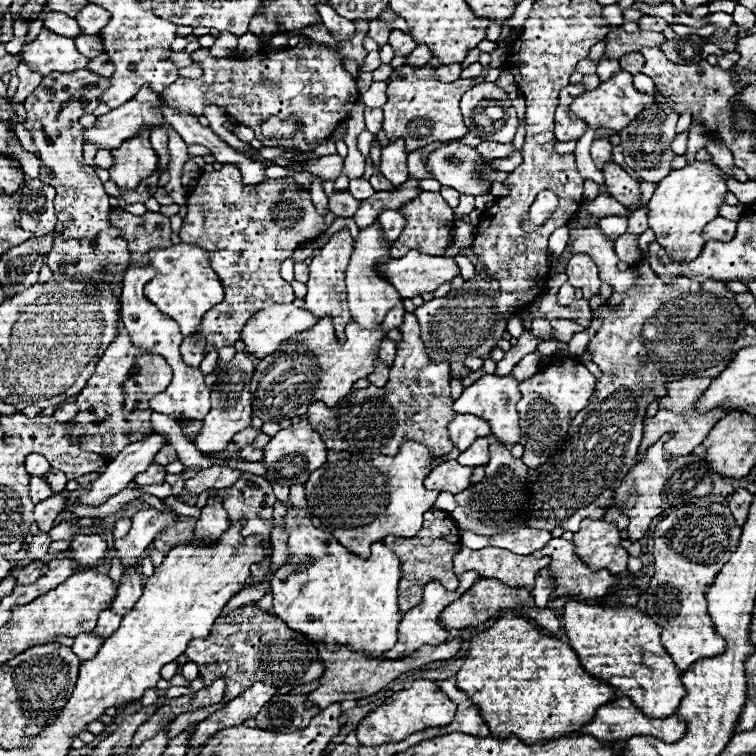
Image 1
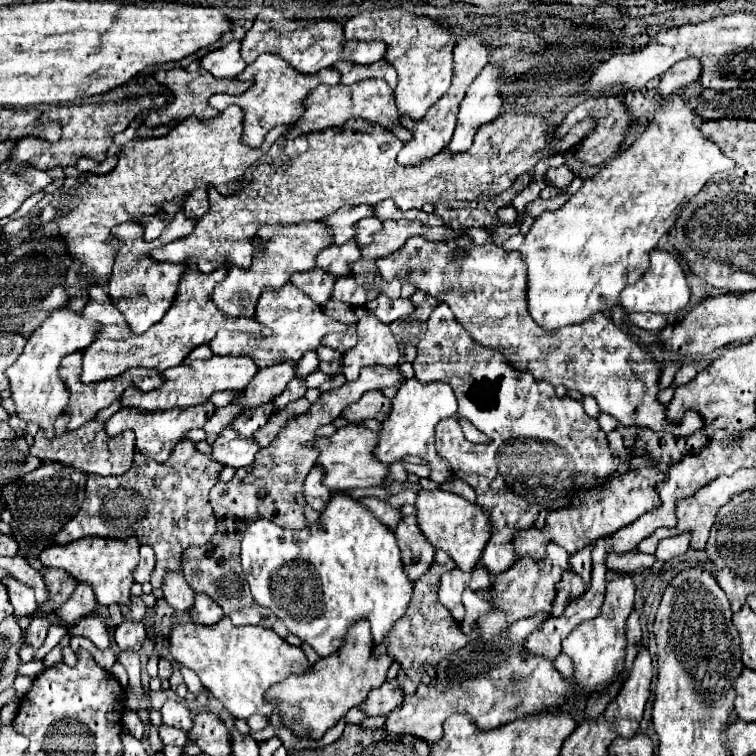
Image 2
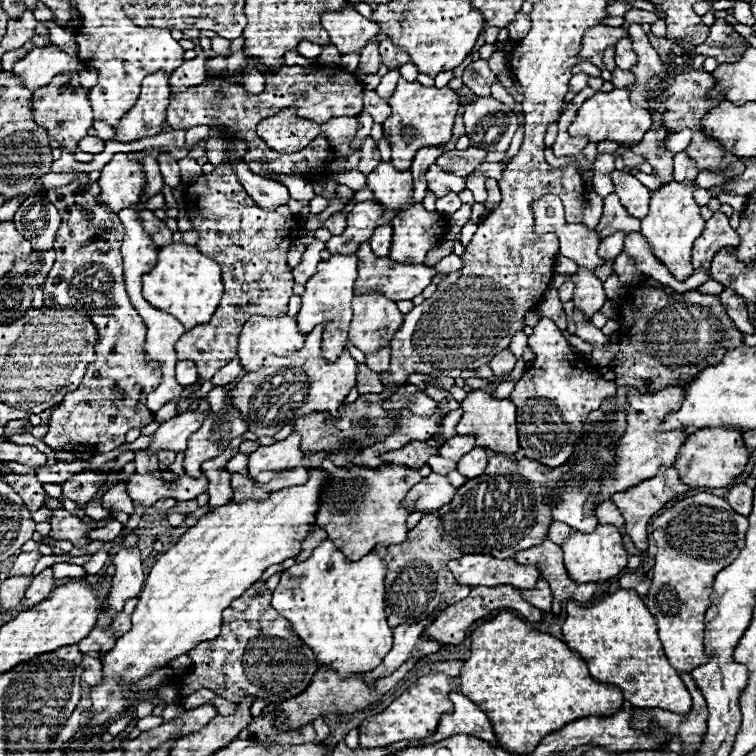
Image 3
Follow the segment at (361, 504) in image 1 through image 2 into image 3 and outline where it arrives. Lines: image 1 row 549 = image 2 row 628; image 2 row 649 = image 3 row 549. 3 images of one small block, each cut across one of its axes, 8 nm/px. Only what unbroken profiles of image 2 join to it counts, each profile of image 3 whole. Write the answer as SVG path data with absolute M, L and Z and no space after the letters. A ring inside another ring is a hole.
M330 460L322 462L322 470L330 476L320 492L320 508L316 524L326 530L328 538L346 554L348 562L356 562L370 554L376 544L400 544L406 540L406 520L410 512L402 506L408 488L422 480L420 472L400 464L382 464L380 468L344 466L338 468Z

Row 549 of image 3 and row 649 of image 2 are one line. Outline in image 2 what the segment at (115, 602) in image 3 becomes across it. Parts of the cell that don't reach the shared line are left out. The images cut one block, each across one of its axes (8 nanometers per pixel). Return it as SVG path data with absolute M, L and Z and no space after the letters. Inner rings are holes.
M128 618L114 630L114 640L120 646L120 650L140 650L144 638L146 638L144 624Z

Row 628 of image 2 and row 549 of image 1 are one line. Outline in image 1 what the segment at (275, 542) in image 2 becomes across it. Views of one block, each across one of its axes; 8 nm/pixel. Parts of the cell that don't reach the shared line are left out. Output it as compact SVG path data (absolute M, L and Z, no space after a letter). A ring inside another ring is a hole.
M298 508L286 512L286 532L290 536L290 560L274 574L274 580L270 582L274 592L274 614L282 618L292 630L302 632L314 642L324 642L328 650L336 650L336 646L346 646L354 652L368 656L382 656L384 652L392 650L392 646L398 640L396 632L402 620L396 604L396 588L400 582L398 556L382 542L372 544L370 558L354 556L342 544L338 544L338 540L332 534L314 528L310 518Z

